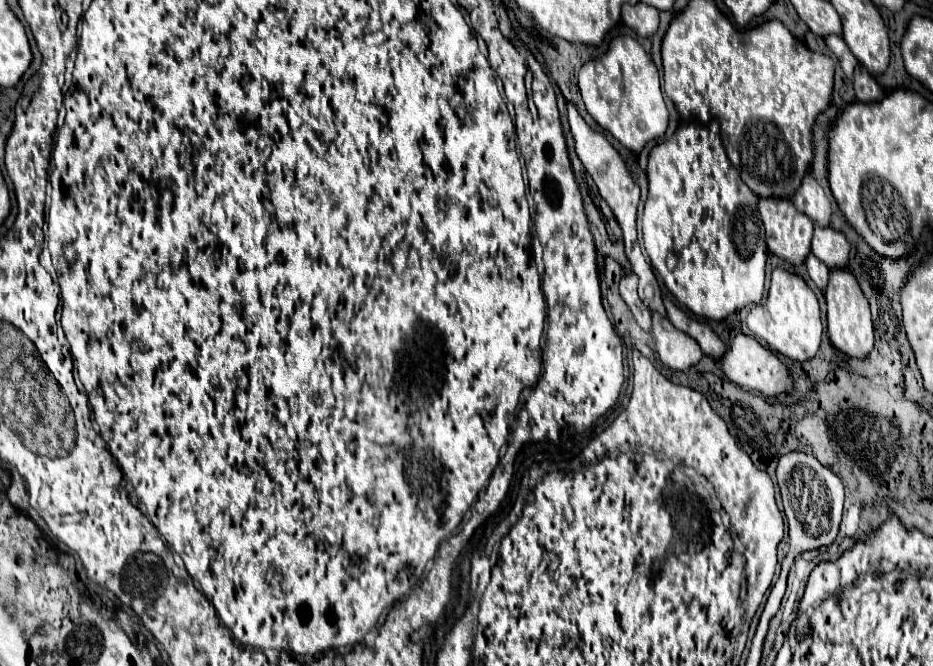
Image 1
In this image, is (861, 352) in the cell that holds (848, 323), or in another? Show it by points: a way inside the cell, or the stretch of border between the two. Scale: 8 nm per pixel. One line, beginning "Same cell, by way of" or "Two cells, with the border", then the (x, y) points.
Same cell, by way of (859, 352)

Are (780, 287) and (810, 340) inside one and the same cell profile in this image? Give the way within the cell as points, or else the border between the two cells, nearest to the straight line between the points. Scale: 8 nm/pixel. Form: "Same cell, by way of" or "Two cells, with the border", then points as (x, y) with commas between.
Same cell, by way of (800, 327), (806, 340)

